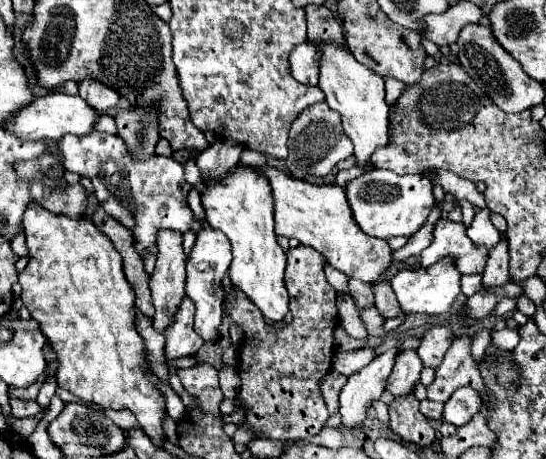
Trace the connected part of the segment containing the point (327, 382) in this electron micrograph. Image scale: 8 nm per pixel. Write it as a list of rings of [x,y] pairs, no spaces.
[[[330,370],[322,380],[322,392],[326,392],[326,406],[330,414],[338,412],[338,394],[344,384],[346,384],[346,376],[342,376],[336,370]]]

